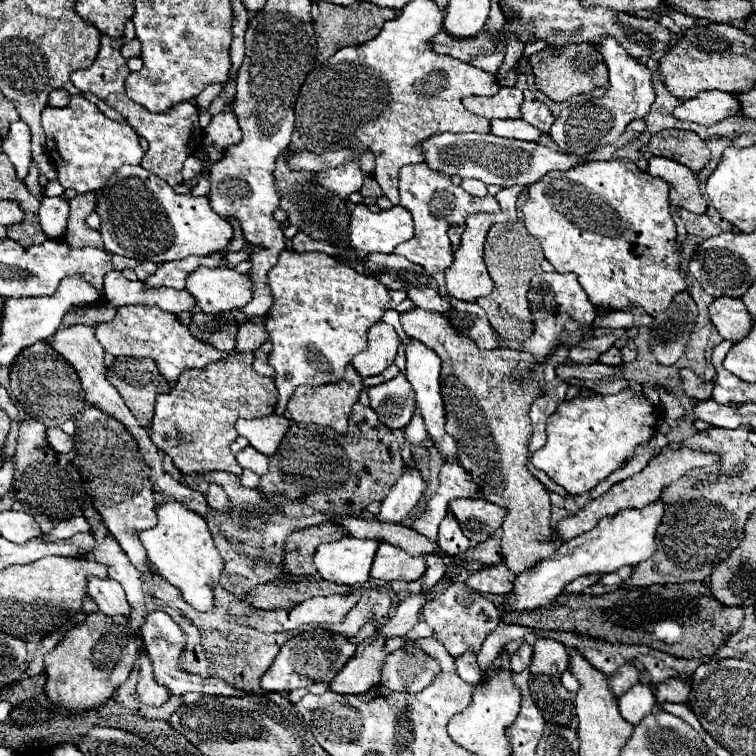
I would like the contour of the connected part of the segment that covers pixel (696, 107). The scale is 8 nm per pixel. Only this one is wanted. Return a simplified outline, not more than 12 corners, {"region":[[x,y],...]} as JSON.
{"region":[[704,91],[682,101],[674,117],[716,125],[738,115],[732,93]]}

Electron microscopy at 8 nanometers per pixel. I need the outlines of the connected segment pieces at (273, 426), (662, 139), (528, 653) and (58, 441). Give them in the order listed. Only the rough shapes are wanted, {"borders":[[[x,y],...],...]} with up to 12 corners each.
{"borders":[[[238,419],[236,431],[254,449],[274,455],[290,419]],[[666,129],[642,147],[700,173],[710,151],[692,131]],[[526,641],[512,655],[512,671],[524,671],[532,661]],[[48,427],[48,445],[60,455],[70,453],[74,437]]]}

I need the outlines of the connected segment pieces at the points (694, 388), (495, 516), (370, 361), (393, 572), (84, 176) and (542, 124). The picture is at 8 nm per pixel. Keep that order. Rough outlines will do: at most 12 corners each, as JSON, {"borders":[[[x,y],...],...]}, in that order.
{"borders":[[[682,369],[688,397],[706,401],[714,381],[702,381],[690,369]],[[486,499],[448,507],[472,545],[502,527],[504,507]],[[388,323],[368,331],[368,347],[352,359],[360,377],[394,363],[400,337]],[[380,543],[370,575],[382,581],[416,581],[424,557]],[[82,95],[44,107],[58,181],[102,189],[140,165],[136,131]],[[524,101],[522,119],[548,133],[554,123],[542,101]]]}

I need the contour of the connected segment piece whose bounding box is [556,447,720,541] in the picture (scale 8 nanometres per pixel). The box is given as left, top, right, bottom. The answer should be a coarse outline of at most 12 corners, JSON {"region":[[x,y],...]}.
{"region":[[690,447],[664,449],[638,475],[616,483],[574,517],[562,519],[568,541],[608,515],[644,507],[664,487],[718,453]]}

